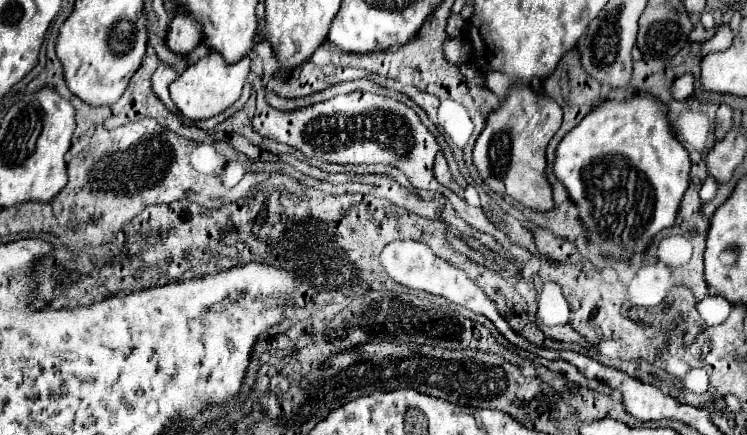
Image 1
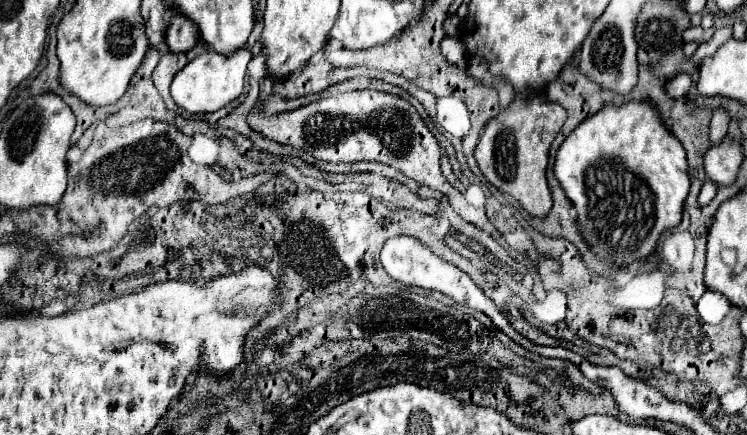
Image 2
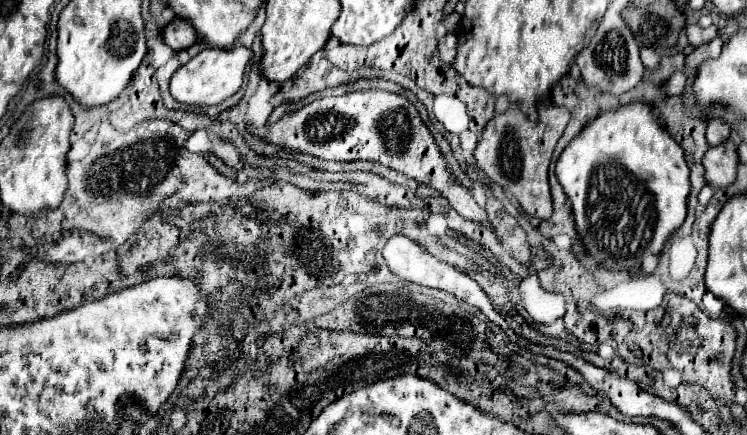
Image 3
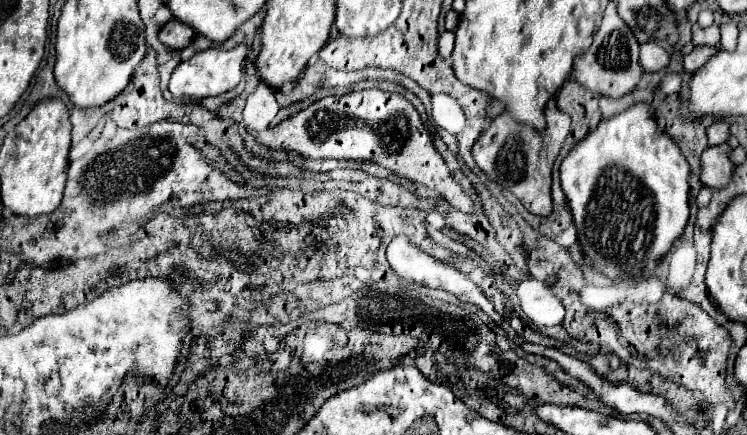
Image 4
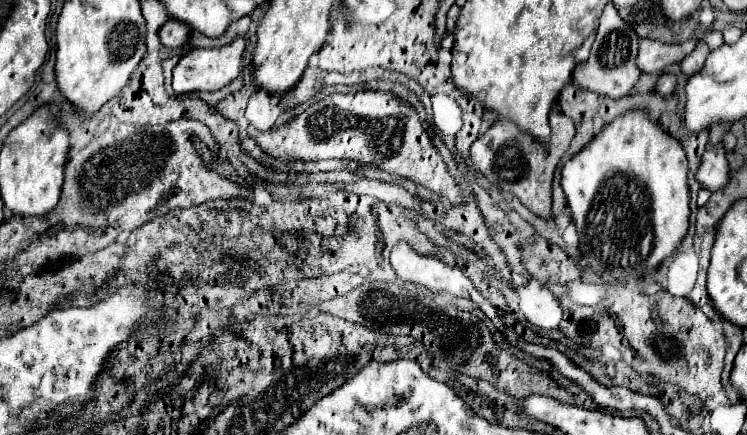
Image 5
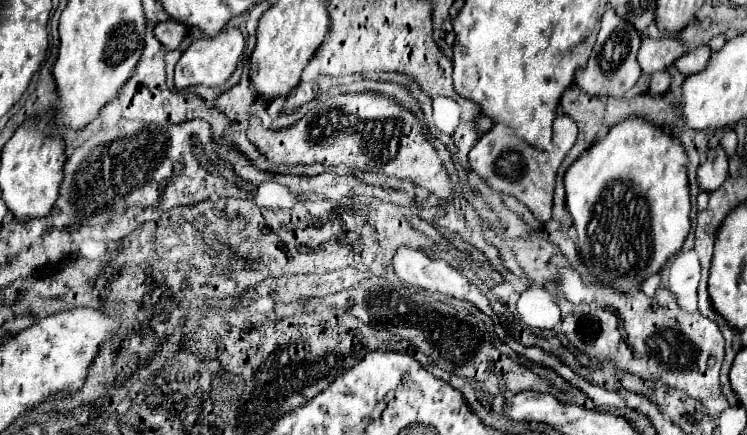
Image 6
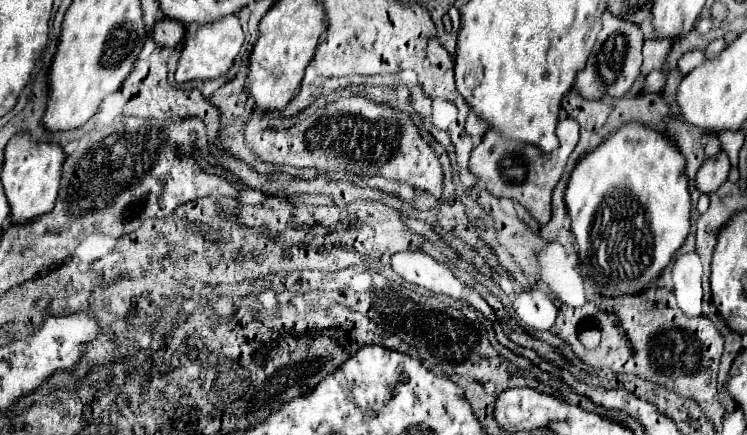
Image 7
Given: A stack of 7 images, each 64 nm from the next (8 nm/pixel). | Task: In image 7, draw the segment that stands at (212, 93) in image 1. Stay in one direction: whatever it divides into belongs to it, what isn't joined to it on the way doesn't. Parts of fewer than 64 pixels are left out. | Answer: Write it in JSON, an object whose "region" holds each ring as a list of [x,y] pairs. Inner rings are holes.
{"region":[[[224,16],[222,20],[214,20],[212,24],[200,26],[184,44],[182,56],[176,70],[176,82],[188,82],[188,80],[208,80],[216,78],[220,74],[226,74],[232,66],[236,54],[240,52],[244,44],[244,32],[240,26],[238,16]]]}

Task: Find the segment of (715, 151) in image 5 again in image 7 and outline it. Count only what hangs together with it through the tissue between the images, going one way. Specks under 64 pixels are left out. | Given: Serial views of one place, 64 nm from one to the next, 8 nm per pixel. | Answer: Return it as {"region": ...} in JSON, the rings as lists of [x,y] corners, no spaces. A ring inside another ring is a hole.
{"region":[[[720,152],[712,158],[708,158],[700,170],[696,172],[696,186],[702,194],[710,194],[716,192],[728,178],[728,170],[730,170],[730,162],[726,152]]]}

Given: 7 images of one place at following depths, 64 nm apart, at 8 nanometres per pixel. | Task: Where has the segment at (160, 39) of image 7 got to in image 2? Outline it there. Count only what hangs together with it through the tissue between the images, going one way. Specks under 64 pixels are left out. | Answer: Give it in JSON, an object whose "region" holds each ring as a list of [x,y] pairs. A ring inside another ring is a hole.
{"region":[[[176,14],[166,28],[166,44],[172,52],[188,52],[198,42],[198,28],[182,14]]]}

